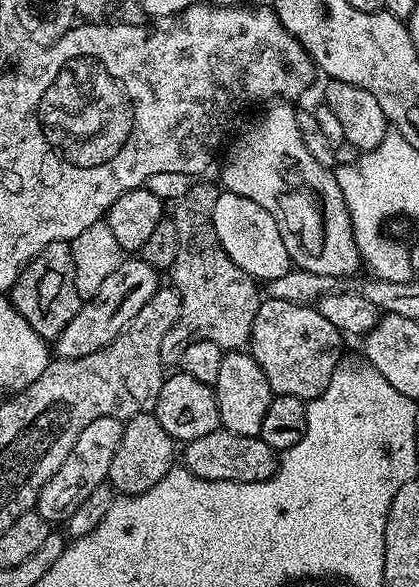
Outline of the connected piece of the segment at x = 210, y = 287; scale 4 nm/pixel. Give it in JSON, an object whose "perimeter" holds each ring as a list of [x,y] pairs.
{"perimeter":[[[194,182],[190,186],[189,192],[182,199],[176,200],[174,207],[177,208],[174,211],[172,208],[171,211],[175,229],[179,229],[179,254],[175,256],[175,265],[171,268],[171,276],[173,275],[171,286],[181,298],[181,316],[177,324],[163,337],[161,361],[165,365],[176,364],[181,348],[195,339],[215,341],[215,345],[219,345],[226,353],[244,348],[248,344],[249,334],[255,325],[255,313],[259,302],[259,294],[257,295],[259,283],[252,275],[239,269],[239,265],[235,265],[235,261],[231,261],[231,257],[227,257],[227,253],[221,248],[221,242],[213,228],[213,210],[218,194],[218,188]]]}

